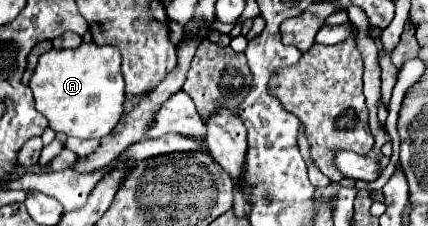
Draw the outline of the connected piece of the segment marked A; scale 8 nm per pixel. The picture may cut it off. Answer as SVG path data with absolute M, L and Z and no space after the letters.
M83 43L77 49L51 49L49 53L43 53L39 57L29 87L35 95L35 107L43 111L49 121L49 127L55 133L65 133L67 137L79 139L103 139L113 131L123 113L125 81L121 75L121 53L117 47L99 47L95 43Z

